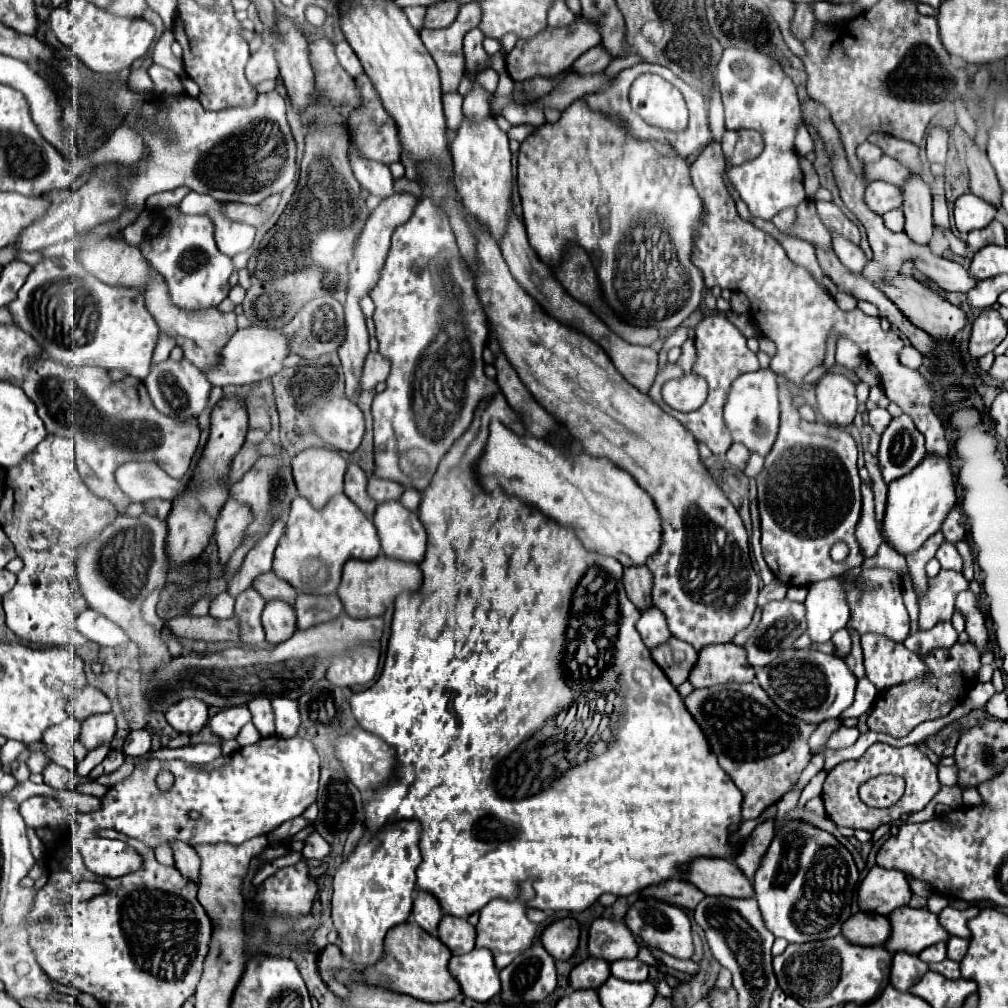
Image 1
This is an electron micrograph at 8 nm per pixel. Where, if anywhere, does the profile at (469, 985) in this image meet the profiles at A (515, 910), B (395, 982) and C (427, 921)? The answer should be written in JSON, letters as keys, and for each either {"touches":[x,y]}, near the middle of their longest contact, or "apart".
{"A":{"touches":[492,955]},"B":{"touches":[453,975]},"C":"apart"}

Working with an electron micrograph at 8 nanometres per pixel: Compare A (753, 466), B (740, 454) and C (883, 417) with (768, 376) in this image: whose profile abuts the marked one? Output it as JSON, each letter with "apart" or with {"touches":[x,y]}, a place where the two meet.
{"A":{"touches":[758,453]},"B":{"touches":[742,444]},"C":"apart"}

